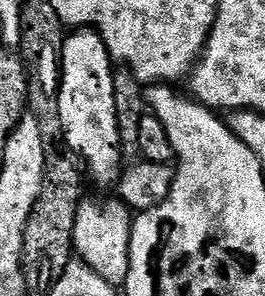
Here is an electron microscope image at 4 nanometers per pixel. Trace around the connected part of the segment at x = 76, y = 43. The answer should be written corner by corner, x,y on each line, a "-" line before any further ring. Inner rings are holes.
77,29
66,34
61,45
61,87
57,90
59,121
63,121
63,133
73,154
83,160
88,178
90,175
101,187
116,184
123,169
119,121
115,121
114,74
115,64
96,31

